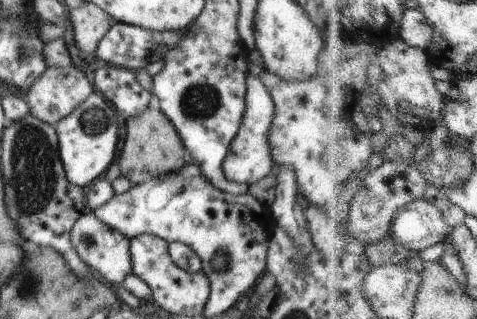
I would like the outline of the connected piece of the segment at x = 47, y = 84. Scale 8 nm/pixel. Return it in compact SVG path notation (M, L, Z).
M73 64L68 68L48 67L26 92L30 113L38 120L55 127L62 118L72 114L95 91L85 73Z

